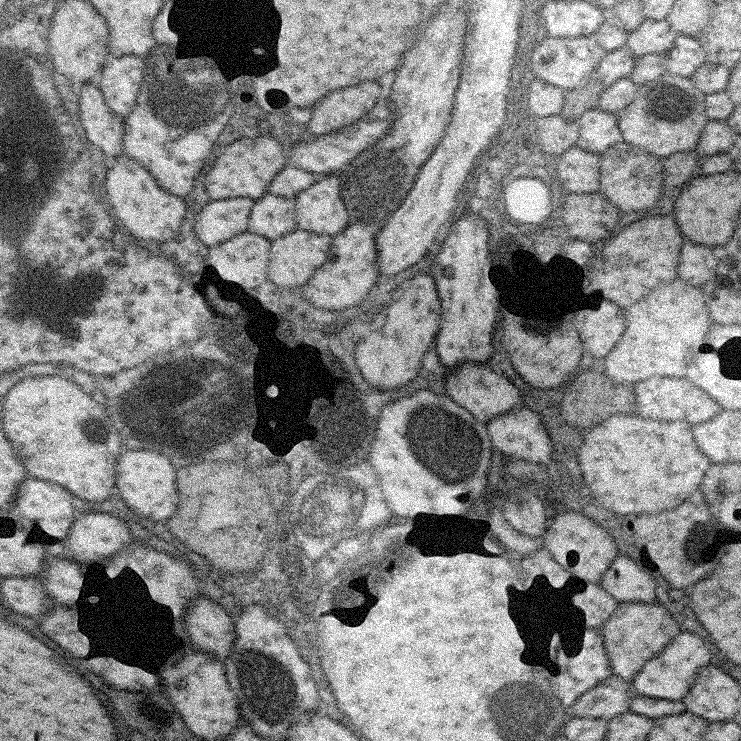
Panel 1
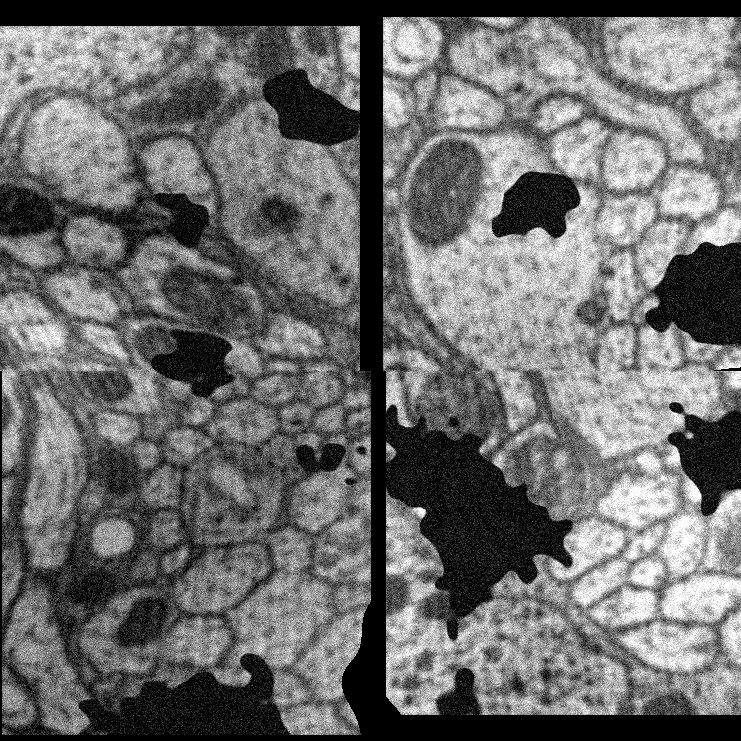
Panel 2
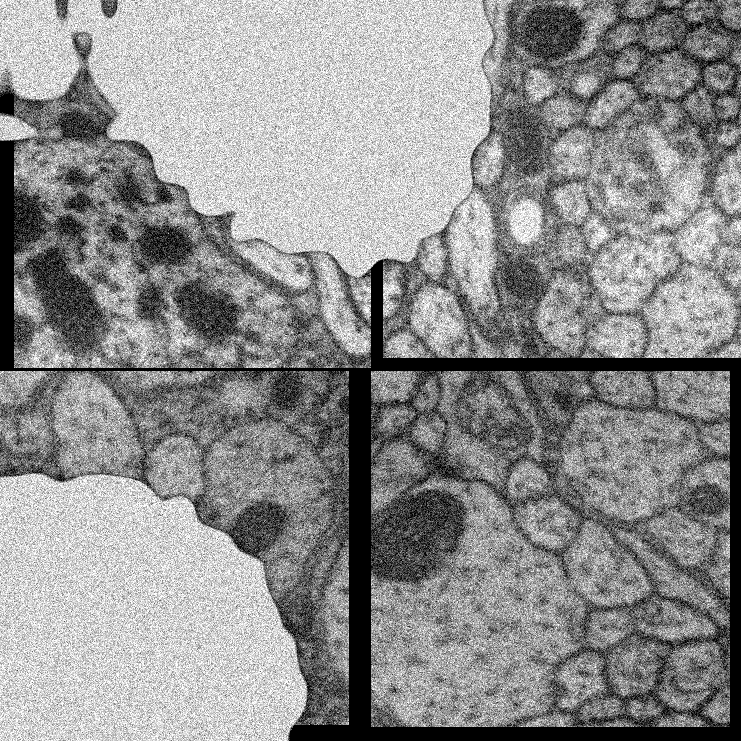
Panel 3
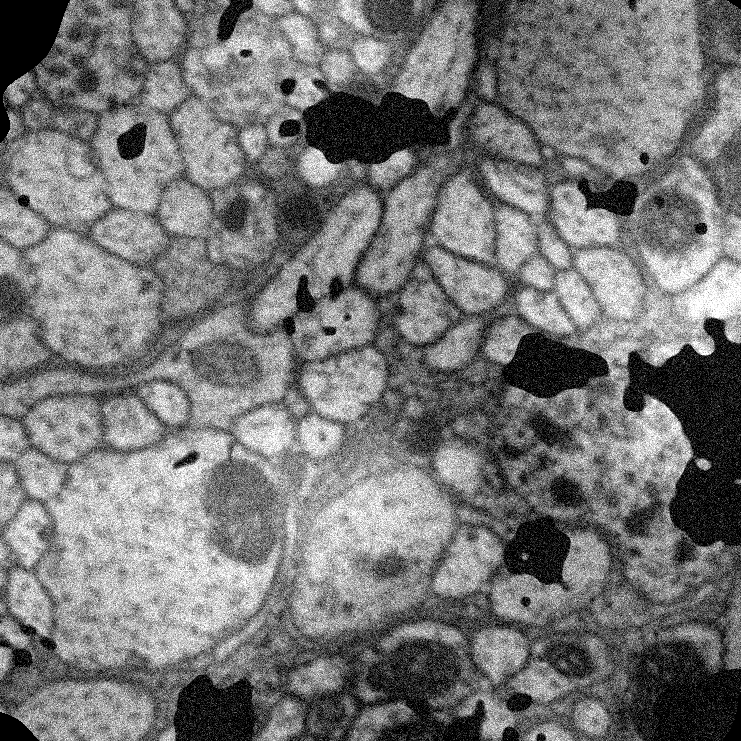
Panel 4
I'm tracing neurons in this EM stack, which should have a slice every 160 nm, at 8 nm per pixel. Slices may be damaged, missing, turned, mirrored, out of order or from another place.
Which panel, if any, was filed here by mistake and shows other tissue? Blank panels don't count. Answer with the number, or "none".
none

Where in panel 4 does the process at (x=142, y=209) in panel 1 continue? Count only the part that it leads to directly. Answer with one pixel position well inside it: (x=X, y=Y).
(x=729, y=289)

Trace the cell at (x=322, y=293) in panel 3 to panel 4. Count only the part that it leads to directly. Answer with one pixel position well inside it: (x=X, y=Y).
(x=453, y=351)

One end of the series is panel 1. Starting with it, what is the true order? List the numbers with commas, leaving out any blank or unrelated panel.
1, 2, 4, 3

